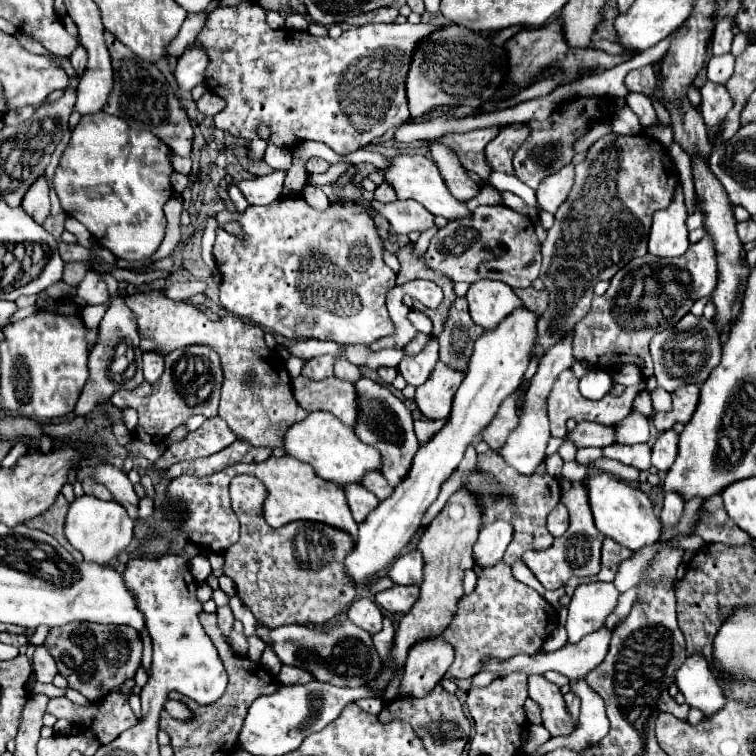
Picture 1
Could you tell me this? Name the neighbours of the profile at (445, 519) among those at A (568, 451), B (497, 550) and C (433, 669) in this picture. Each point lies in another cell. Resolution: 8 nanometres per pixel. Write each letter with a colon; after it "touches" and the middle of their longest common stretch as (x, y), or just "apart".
A: apart
B: touches (474, 543)
C: touches (417, 642)

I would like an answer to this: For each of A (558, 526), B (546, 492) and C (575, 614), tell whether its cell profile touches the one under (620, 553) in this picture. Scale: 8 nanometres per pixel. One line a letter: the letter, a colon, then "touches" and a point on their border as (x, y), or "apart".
A: apart
B: apart
C: touches (600, 580)

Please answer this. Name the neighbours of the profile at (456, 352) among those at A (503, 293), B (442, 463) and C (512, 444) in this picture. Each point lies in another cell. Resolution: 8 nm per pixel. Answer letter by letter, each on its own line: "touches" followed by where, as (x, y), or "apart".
A: touches (471, 316)
B: touches (472, 351)
C: apart

